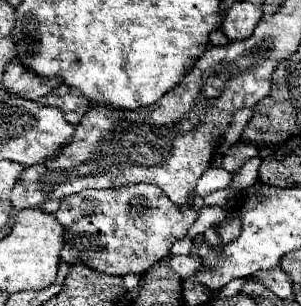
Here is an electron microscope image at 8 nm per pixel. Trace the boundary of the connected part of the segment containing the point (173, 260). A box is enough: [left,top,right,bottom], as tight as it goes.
[170,253,202,279]

